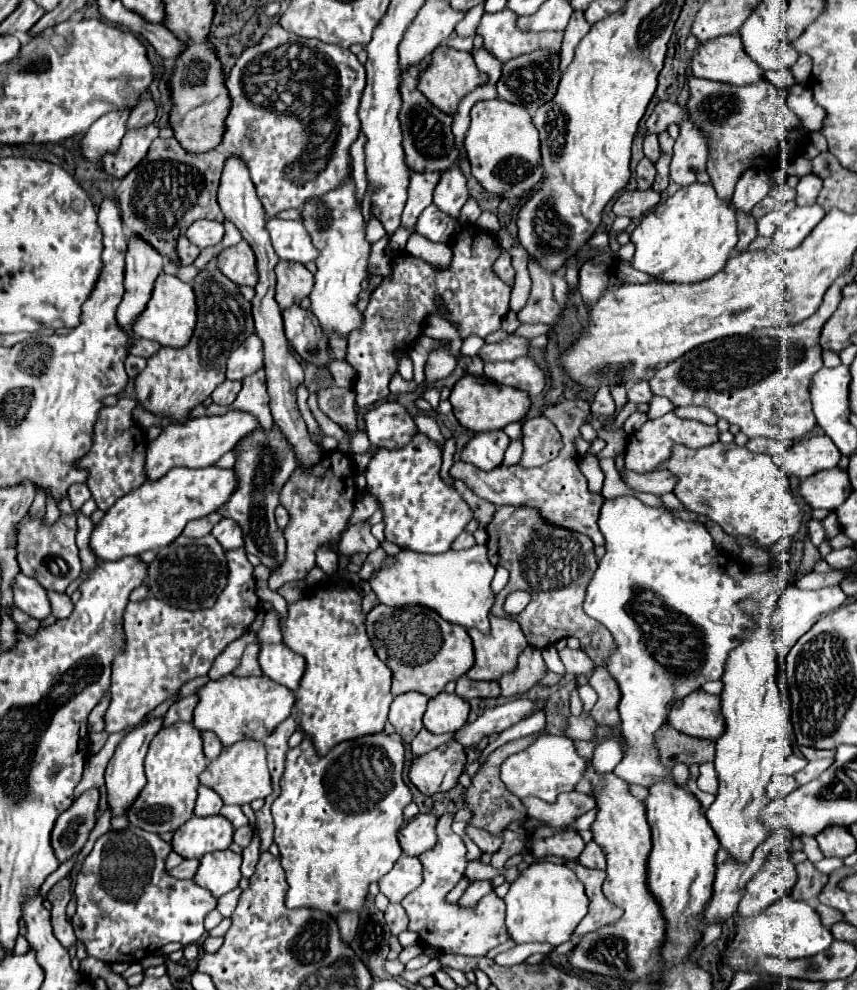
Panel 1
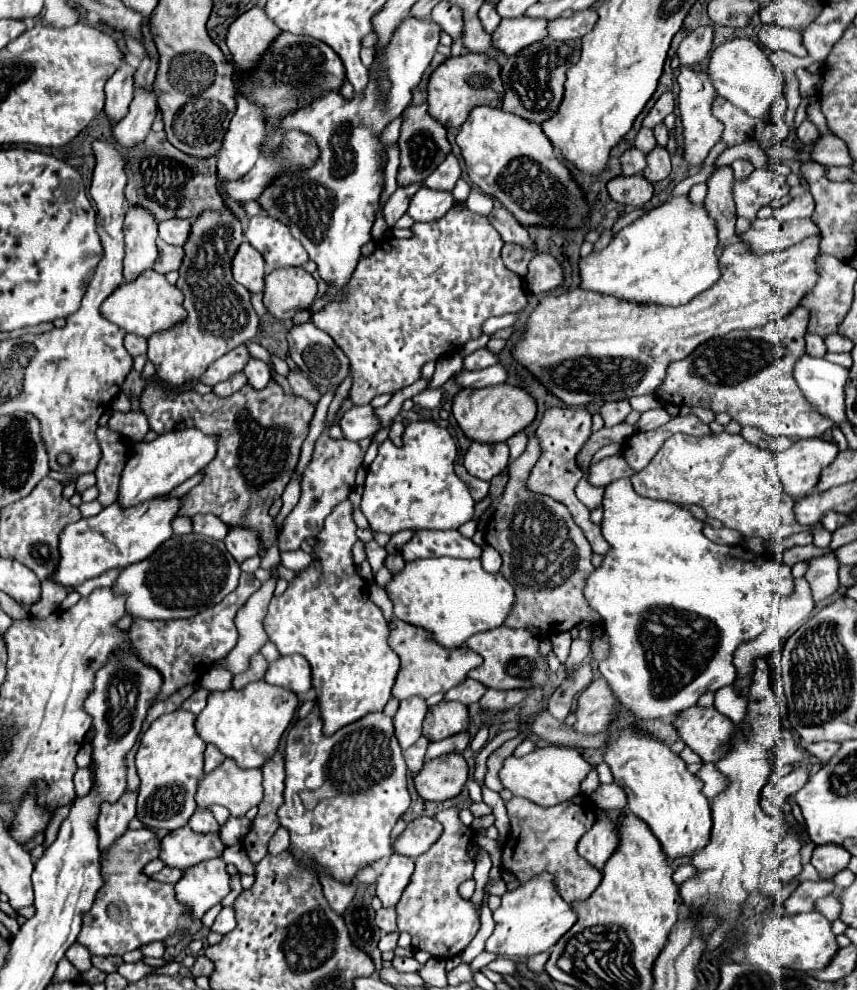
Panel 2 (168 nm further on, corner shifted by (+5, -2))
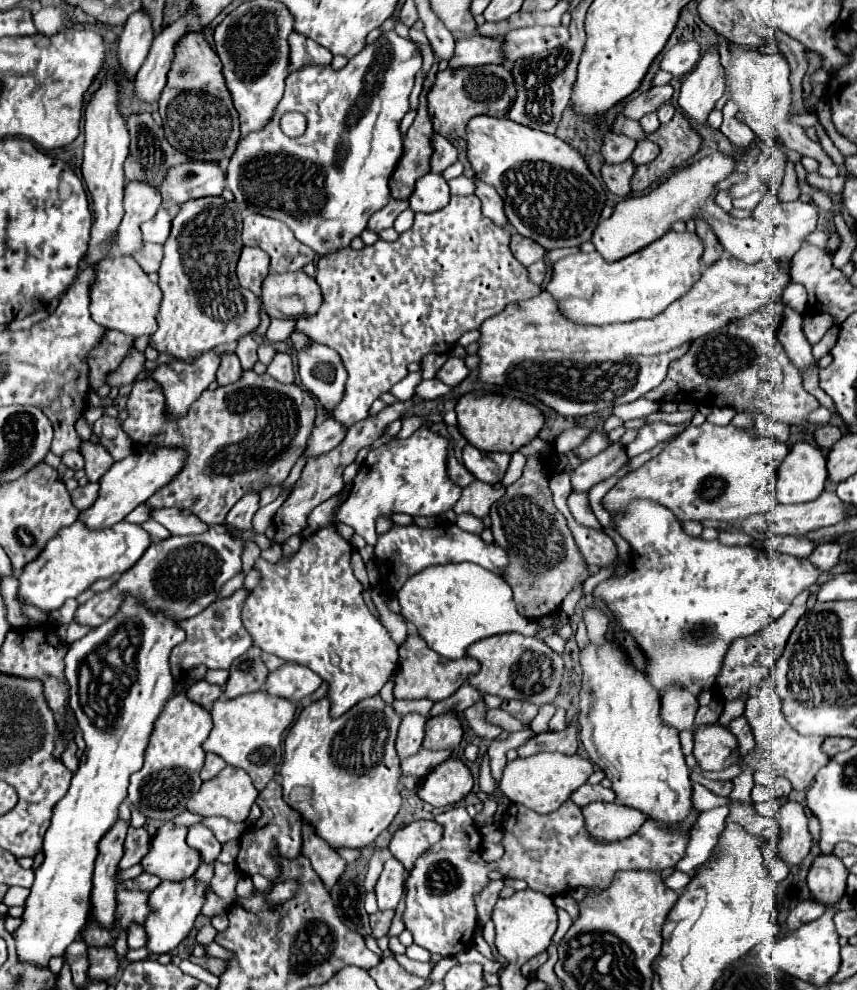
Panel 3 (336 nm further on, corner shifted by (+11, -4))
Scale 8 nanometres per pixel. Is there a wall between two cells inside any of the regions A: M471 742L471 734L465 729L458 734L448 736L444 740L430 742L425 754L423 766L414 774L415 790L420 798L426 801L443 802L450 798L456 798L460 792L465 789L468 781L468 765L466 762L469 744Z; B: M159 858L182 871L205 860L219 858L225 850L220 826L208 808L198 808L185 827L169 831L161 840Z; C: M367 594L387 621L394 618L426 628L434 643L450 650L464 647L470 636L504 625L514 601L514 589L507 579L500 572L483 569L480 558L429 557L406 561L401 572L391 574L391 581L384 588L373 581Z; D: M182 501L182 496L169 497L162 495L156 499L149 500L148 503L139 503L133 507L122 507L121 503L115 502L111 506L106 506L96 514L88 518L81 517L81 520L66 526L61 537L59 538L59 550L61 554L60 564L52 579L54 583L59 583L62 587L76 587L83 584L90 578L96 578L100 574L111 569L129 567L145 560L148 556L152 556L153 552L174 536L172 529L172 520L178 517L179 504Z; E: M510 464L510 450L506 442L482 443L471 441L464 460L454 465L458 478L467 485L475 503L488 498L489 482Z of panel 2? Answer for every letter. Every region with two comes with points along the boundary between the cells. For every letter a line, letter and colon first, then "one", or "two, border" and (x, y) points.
A: two, border (464, 754), (461, 752), (445, 753), (426, 761)
B: two, border (188, 824), (197, 832), (213, 831), (219, 833)
C: two, border (384, 588), (393, 607), (393, 617)
D: one
E: two, border (463, 463), (462, 465), (472, 475), (488, 482)

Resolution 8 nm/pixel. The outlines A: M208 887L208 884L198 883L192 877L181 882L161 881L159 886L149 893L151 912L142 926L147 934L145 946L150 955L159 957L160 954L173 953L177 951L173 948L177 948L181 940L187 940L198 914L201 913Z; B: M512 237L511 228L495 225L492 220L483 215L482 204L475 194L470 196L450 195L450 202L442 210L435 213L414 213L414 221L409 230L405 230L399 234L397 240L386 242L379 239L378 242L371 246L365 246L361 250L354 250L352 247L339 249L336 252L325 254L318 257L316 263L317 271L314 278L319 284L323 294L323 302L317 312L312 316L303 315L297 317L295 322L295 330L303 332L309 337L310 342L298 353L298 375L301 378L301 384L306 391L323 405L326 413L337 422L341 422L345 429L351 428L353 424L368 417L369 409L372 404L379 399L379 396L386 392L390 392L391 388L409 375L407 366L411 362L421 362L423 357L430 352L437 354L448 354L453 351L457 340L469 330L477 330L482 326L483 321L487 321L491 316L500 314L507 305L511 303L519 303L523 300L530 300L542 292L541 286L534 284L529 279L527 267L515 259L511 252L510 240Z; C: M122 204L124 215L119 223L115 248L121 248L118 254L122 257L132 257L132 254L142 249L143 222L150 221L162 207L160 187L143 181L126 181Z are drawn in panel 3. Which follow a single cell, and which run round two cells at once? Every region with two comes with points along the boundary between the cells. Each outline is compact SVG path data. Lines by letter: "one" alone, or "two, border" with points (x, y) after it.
A: one
B: two, border (310, 341), (322, 343), (332, 348), (340, 357), (347, 373), (343, 397), (330, 415)
C: one

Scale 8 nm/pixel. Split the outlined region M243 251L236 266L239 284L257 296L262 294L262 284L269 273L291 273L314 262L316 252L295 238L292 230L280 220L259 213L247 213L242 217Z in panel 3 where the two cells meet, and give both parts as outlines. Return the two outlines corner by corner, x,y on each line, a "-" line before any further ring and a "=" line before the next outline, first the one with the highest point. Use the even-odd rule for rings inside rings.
247,213
242,217
242,242
244,247
264,250
270,257
270,273
291,273
314,262
316,252
295,238
292,230
280,220
259,213
=
243,247
236,266
239,284
257,296
262,294
262,284
270,273
270,257
256,247

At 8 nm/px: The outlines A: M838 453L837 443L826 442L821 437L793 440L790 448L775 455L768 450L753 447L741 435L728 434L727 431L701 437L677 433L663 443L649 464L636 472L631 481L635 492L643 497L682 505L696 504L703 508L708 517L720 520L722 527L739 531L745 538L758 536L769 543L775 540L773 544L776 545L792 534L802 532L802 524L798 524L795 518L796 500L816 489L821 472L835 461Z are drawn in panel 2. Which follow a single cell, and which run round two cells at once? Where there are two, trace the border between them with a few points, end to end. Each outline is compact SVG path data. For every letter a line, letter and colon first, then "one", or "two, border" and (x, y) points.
A: two, border (776, 455), (775, 466), (781, 486), (795, 501)

